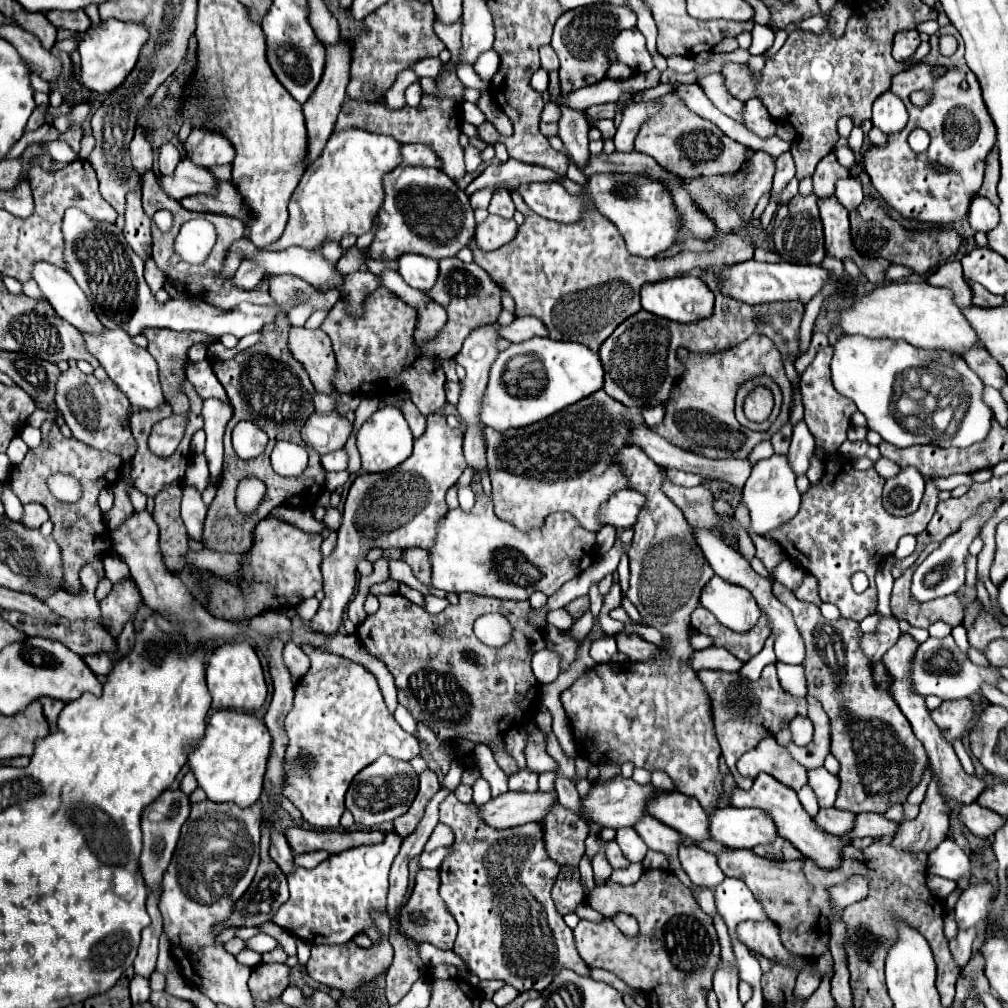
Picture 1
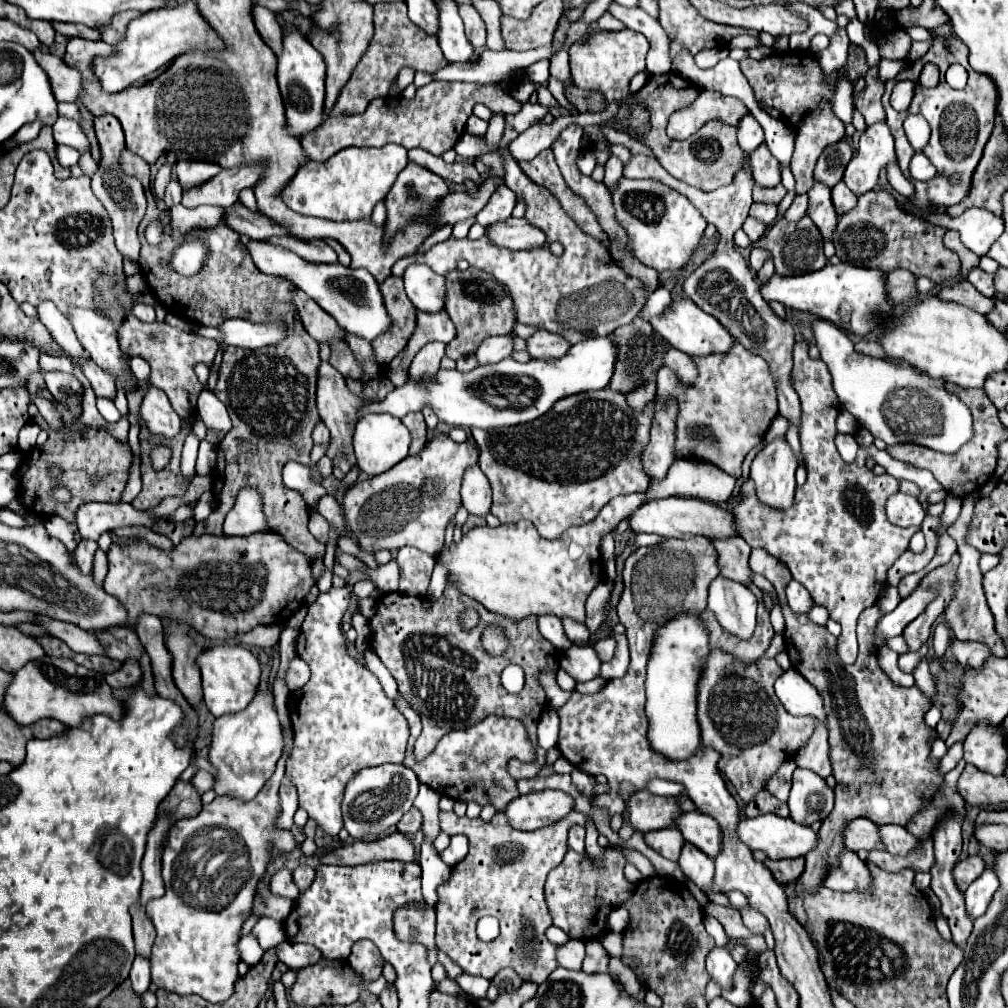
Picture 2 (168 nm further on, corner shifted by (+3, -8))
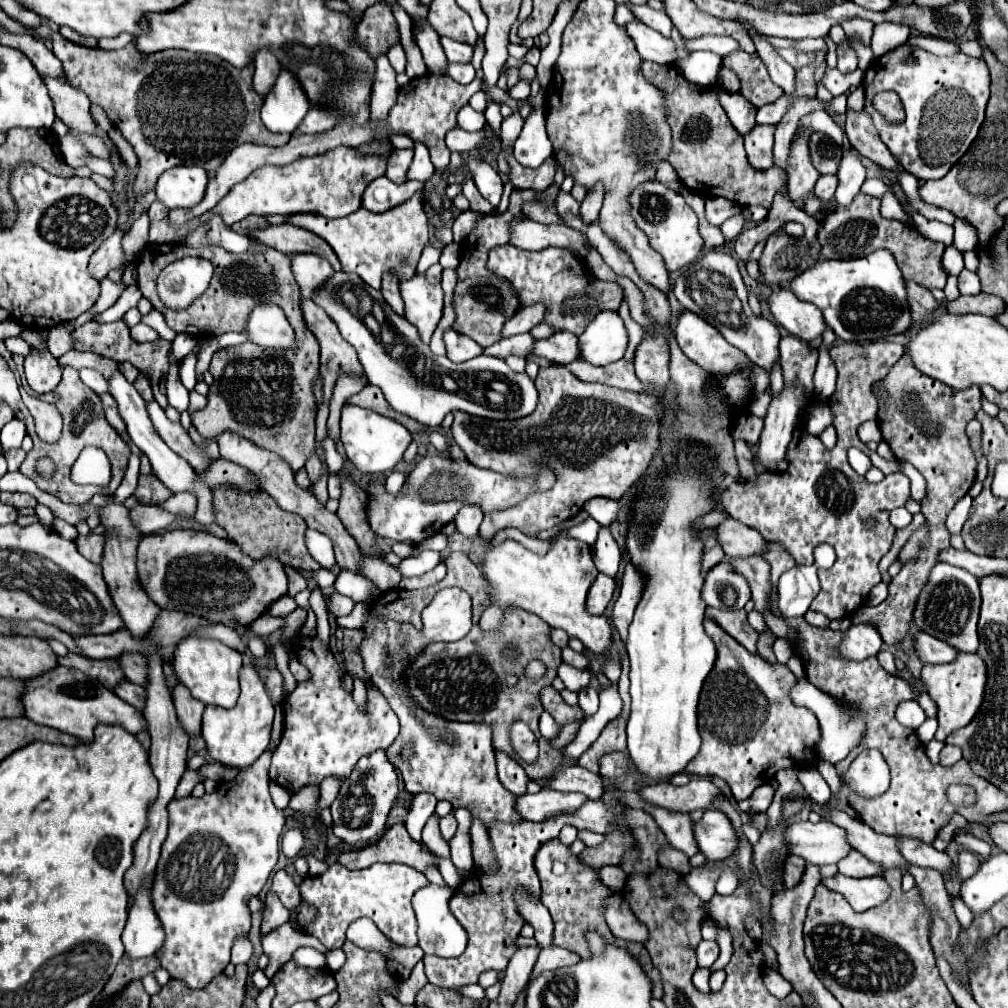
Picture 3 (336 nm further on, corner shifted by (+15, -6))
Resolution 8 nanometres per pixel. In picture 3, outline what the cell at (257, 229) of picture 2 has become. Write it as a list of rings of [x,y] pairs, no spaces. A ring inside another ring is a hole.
[[[293,224],[269,226],[265,230],[253,230],[251,238],[261,240],[263,244],[267,244],[279,252],[285,252],[289,256],[291,254],[317,254],[317,256],[329,260],[329,264],[337,272],[341,270],[341,264],[333,252],[333,248],[323,238],[319,238],[317,234],[313,234],[305,228],[299,228]]]

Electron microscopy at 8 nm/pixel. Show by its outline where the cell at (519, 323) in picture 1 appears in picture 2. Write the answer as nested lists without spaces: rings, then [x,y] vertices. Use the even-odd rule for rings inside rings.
[[[537,330],[527,340],[527,352],[531,358],[561,358],[569,348],[571,344],[563,336],[545,330]]]

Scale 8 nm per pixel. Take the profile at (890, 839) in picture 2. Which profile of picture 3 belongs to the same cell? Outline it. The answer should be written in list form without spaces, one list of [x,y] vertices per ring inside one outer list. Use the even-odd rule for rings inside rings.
[[[897,836],[897,840],[901,846],[901,854],[905,856],[907,862],[917,864],[921,868],[933,868],[941,874],[949,874],[953,870],[953,860],[949,858],[947,852],[939,852],[931,844],[925,844],[925,842],[913,840],[913,838]]]

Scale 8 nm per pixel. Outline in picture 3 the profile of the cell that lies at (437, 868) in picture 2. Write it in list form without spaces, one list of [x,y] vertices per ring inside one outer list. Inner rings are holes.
[[[429,884],[413,896],[413,910],[417,916],[418,946],[421,946],[424,954],[441,956],[441,958],[457,958],[465,952],[467,946],[467,932],[461,928],[461,924],[455,920],[455,916],[449,910],[449,896],[453,896],[451,888],[441,888],[435,884]]]

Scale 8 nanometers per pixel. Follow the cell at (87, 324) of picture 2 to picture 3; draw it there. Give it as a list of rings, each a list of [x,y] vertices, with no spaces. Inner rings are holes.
[[[115,372],[111,378],[109,378],[109,392],[113,394],[113,398],[117,400],[119,404],[119,414],[121,418],[125,420],[127,424],[127,432],[131,436],[131,440],[135,442],[135,446],[149,458],[151,466],[153,466],[153,472],[155,476],[173,492],[193,492],[197,496],[197,514],[195,514],[195,520],[201,524],[201,526],[209,526],[209,524],[215,524],[215,506],[213,506],[213,490],[201,482],[201,478],[197,476],[197,472],[185,464],[185,460],[181,460],[181,456],[177,456],[173,450],[169,450],[167,444],[163,444],[163,440],[157,436],[151,420],[149,420],[149,414],[147,414],[147,402],[139,396],[139,392],[135,390],[135,386],[131,382],[127,382],[127,378],[121,374],[121,372]]]

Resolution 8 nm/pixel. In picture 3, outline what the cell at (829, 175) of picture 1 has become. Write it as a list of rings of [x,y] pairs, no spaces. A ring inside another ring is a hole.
[[[813,132],[809,140],[811,148],[811,160],[813,166],[821,174],[835,174],[841,162],[841,146],[837,146],[827,134],[823,132]]]

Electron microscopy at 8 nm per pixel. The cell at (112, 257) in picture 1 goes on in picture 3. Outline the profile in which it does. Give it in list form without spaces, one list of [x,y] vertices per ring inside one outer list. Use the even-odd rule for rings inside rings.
[[[261,304],[249,316],[245,332],[251,342],[263,348],[281,348],[287,350],[295,344],[295,332],[287,322],[281,308],[275,304]]]

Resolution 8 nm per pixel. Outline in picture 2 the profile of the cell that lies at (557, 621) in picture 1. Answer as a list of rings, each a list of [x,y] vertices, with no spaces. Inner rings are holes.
[[[563,618],[561,622],[563,622],[563,630],[571,638],[571,642],[575,642],[575,644],[589,642],[589,632],[587,632],[587,628],[581,622],[577,622],[573,618]]]

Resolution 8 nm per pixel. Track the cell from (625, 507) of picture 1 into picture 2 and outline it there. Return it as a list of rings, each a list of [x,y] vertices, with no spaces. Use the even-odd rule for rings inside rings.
[[[671,496],[671,498],[661,498],[661,500],[651,500],[645,506],[639,506],[633,510],[633,514],[627,516],[629,528],[635,534],[659,534],[665,538],[691,538],[691,536],[707,536],[707,538],[727,538],[735,536],[735,526],[733,526],[733,516],[719,508],[713,502],[701,500],[701,498],[685,498],[685,496]]]

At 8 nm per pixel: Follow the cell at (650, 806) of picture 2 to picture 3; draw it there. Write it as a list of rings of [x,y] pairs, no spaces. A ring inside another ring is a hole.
[[[695,778],[687,786],[673,786],[671,782],[659,782],[641,788],[639,794],[649,804],[679,812],[693,812],[693,810],[705,812],[713,808],[717,798],[723,798],[723,792],[709,778]]]

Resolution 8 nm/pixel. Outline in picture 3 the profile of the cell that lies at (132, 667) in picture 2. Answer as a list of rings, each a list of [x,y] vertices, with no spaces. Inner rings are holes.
[[[123,680],[123,682],[115,688],[115,694],[117,694],[121,700],[129,702],[131,706],[135,706],[137,710],[143,712],[143,708],[145,708],[145,688],[143,688],[143,686],[137,686],[137,684],[131,684],[129,680]]]

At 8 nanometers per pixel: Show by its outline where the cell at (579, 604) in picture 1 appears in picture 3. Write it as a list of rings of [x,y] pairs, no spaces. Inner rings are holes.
[[[599,574],[589,590],[589,596],[587,596],[587,612],[603,614],[613,598],[613,592],[615,592],[615,578]]]

